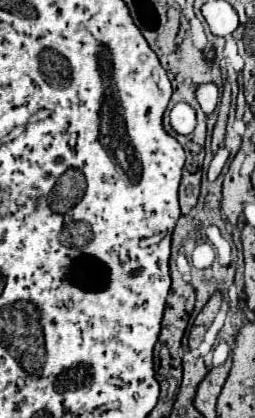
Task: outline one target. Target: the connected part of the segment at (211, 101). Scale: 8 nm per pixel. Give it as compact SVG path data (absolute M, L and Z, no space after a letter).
M207 83L207 85L201 85L197 89L197 101L203 109L205 115L211 115L219 103L219 89L215 83Z

